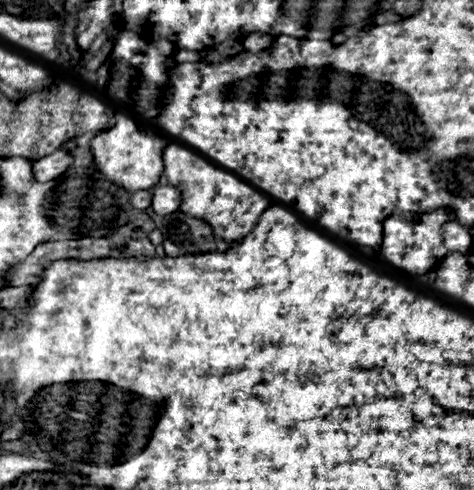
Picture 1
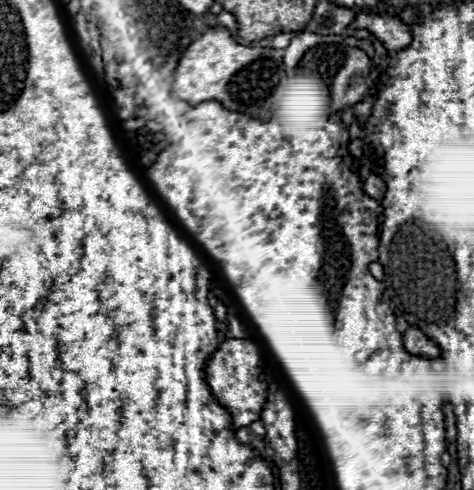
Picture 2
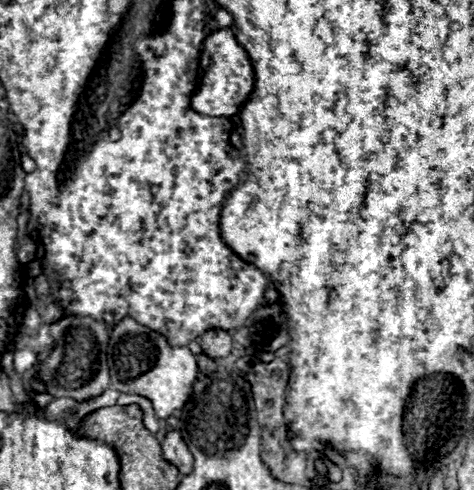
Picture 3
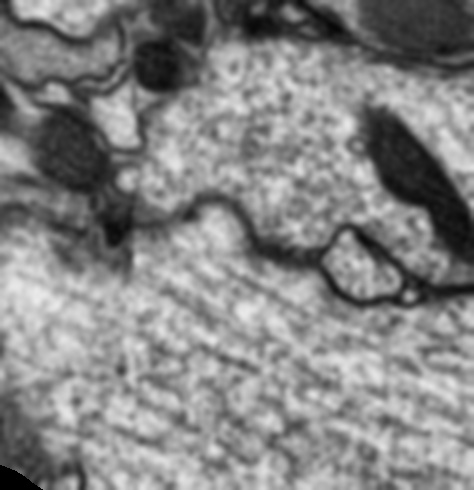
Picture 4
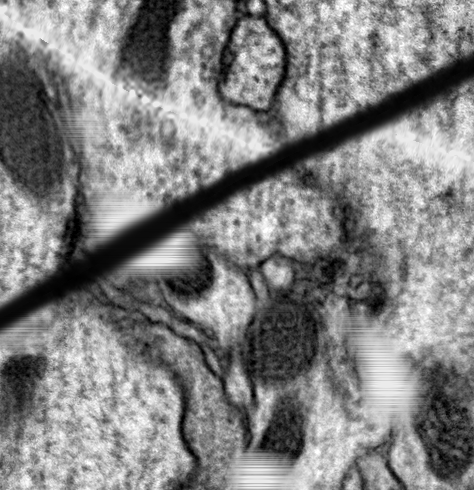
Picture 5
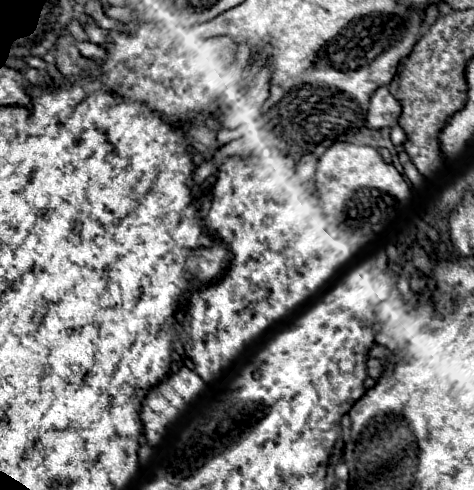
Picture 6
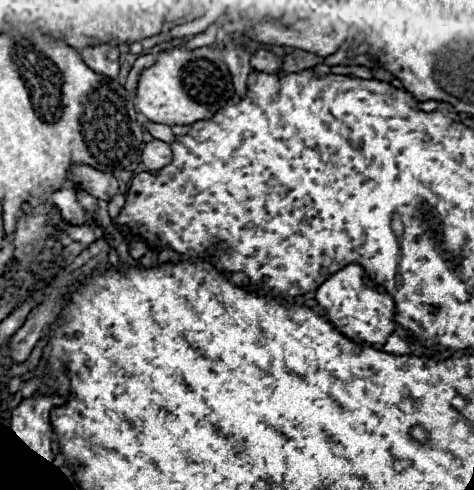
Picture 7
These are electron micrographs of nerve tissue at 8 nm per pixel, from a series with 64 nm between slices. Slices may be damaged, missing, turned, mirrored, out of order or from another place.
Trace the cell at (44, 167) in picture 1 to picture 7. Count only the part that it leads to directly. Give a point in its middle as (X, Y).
(103, 59)

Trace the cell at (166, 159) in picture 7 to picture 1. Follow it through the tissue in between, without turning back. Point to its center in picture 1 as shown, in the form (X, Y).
(165, 200)

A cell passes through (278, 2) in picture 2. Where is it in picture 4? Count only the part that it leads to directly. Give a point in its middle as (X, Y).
(30, 55)

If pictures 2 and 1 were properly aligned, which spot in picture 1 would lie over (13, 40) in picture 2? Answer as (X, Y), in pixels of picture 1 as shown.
(81, 399)

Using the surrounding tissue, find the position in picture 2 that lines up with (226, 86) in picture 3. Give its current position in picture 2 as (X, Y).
(232, 368)

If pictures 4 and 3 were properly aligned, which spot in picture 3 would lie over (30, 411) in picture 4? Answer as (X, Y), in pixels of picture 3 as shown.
(469, 324)

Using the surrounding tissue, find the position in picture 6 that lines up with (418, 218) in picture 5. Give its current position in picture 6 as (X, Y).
(147, 150)

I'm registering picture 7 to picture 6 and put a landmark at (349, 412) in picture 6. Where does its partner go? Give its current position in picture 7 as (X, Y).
(419, 102)

